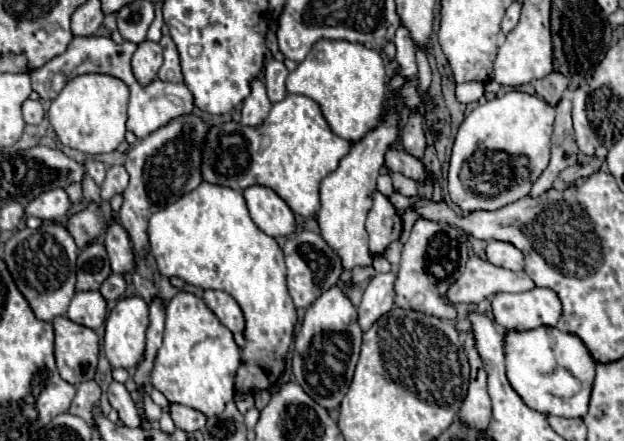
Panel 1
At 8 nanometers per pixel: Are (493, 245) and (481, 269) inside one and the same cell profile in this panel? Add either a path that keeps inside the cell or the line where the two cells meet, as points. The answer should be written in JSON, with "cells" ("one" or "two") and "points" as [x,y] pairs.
{"cells":"two","points":[[487,259],[488,262],[490,262],[490,264],[494,264],[494,266],[500,268],[507,268],[508,270],[513,271],[523,271]]}

